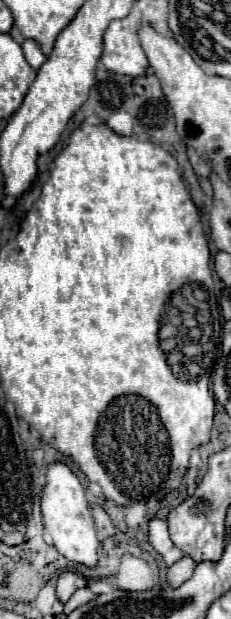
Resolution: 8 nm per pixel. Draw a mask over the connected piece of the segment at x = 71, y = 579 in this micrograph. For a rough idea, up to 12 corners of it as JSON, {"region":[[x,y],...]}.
{"region":[[63,571],[57,581],[57,597],[65,603],[87,579],[77,571]]}

